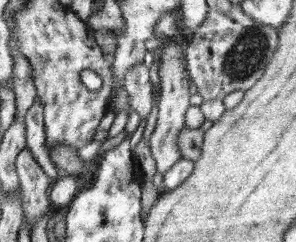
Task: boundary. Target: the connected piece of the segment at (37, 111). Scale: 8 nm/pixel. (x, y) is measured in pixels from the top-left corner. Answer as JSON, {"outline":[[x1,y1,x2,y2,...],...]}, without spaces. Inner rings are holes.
{"outline":[[39,97,27,111,24,123,27,148,33,153,37,163,43,167,43,171,47,173,51,183,54,183,63,174,51,159,47,146,45,146,44,111]]}

